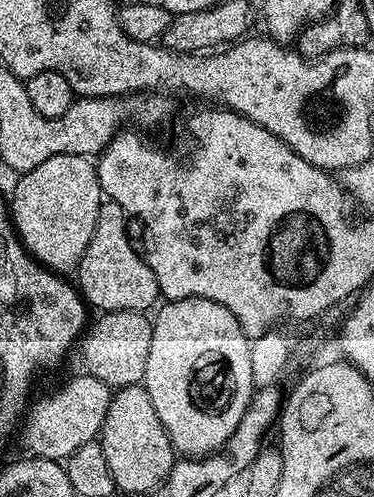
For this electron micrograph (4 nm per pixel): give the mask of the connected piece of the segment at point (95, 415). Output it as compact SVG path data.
M87 373L79 374L66 380L57 391L50 392L45 399L40 399L37 403L35 400L31 404L22 420L24 447L29 456L67 461L74 449L82 449L82 445L93 442L99 436L114 391L102 381L98 381L98 377Z

